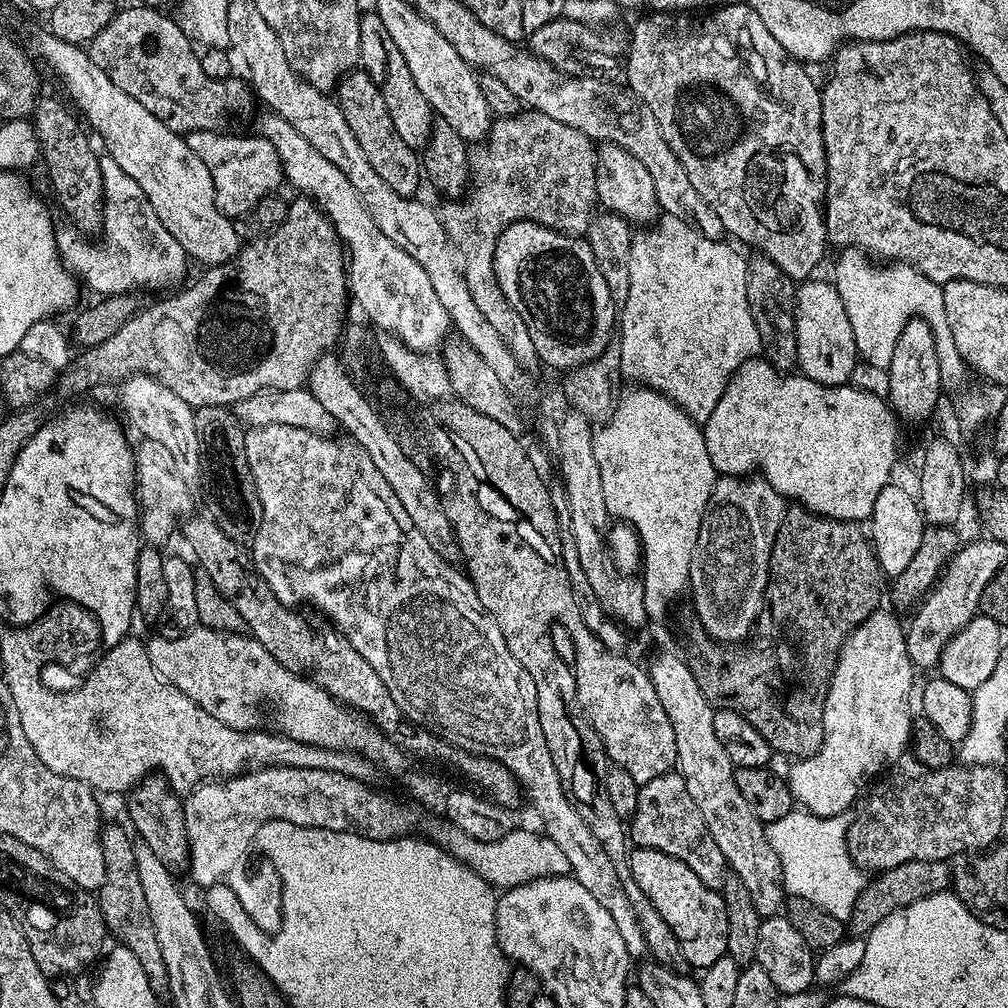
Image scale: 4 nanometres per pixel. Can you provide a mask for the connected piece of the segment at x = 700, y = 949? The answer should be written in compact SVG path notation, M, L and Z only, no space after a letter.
M633 847L628 853L627 875L638 882L642 894L646 894L658 914L666 918L666 926L674 930L689 965L703 970L727 953L724 899L717 889L706 886L706 882L702 882L686 862L670 854L662 854L662 850Z

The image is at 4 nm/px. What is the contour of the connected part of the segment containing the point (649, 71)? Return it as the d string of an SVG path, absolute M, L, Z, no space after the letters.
M736 2L736 4L730 4L728 6L718 6L710 11L707 11L703 14L687 14L687 13L670 13L670 12L650 12L646 16L640 19L634 26L632 30L632 42L630 48L627 52L628 60L624 62L624 68L626 64L626 81L629 91L633 95L639 97L641 101L646 106L650 107L650 112L654 115L654 118L658 121L658 126L660 133L663 134L663 137L666 138L666 142L670 143L670 148L674 150L674 154L678 155L678 160L682 162L683 169L686 170L687 177L690 179L690 184L694 186L694 190L707 205L710 206L710 210L714 210L714 214L718 214L718 222L722 222L722 226L727 232L727 235L733 241L741 240L744 244L749 244L750 247L756 248L757 253L764 255L770 262L778 267L782 266L812 266L815 270L821 267L820 259L824 256L824 248L829 247L828 242L828 231L824 225L824 191L828 185L828 171L826 170L826 154L825 154L825 144L824 139L821 134L821 94L818 84L815 84L813 78L808 74L809 69L801 64L799 60L796 60L792 56L788 55L785 49L783 49L782 44L774 38L774 34L770 33L770 30L766 29L766 26L762 23L762 18L759 18L758 14L752 7L746 6L743 2Z

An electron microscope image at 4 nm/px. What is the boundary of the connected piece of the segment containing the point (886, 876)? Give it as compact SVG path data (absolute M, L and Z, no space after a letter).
M911 860L910 862L902 862L893 868L886 868L883 872L875 873L865 883L862 894L858 894L858 902L852 908L852 917L846 922L851 935L853 932L854 935L860 936L859 938L867 937L868 932L874 930L874 926L878 926L878 922L882 922L882 918L894 914L894 910L898 910L902 906L910 906L910 902L918 902L930 894L945 891L949 887L951 878L952 869L943 860Z

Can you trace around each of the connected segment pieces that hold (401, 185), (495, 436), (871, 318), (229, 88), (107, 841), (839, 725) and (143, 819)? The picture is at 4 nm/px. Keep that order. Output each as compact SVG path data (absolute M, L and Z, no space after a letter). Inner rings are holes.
M351 70L339 79L334 89L334 99L340 105L342 118L346 118L346 126L350 126L350 134L358 138L358 146L362 146L362 154L366 154L366 162L374 166L374 174L403 196L415 197L422 184L422 160L417 149L406 146L402 138L398 138L398 130L394 130L394 122L390 122L390 110L386 110L386 101L378 86L363 70Z
M455 398L445 399L435 405L436 409L442 414L444 422L458 434L462 436L472 448L476 448L478 456L482 458L486 472L494 480L494 484L524 512L528 512L530 520L536 524L536 528L550 540L562 542L562 520L556 517L556 504L552 501L552 496L548 493L548 488L544 485L544 480L540 477L538 469L532 465L532 460L528 457L526 449L520 445L521 437L517 433L506 430L506 426L494 422L494 418L486 418L486 414L478 414L470 406L466 406Z
M859 248L843 249L840 255L836 260L834 283L842 298L842 306L846 306L846 318L850 318L850 326L854 330L856 355L861 361L887 369L898 334L902 334L906 322L913 317L928 323L934 334L937 352L944 354L949 351L952 335L950 322L946 322L944 289L941 285L923 276L911 264L873 262Z
M147 4L120 9L106 25L90 40L86 46L88 57L96 66L101 67L114 86L142 103L150 114L158 118L164 126L176 133L186 136L189 132L200 132L215 129L223 116L232 116L246 111L254 104L251 87L238 76L226 79L212 79L203 72L199 51L191 37L188 37L179 21L166 16L161 9L151 8Z
M105 823L100 829L100 845L106 862L106 878L104 885L98 890L98 903L104 923L117 936L121 945L134 952L135 957L142 962L150 986L155 990L164 990L168 987L166 962L162 962L162 950L158 946L158 938L152 929L152 921L148 919L148 907L142 894L142 882L138 882L138 866L134 862L134 843L129 829L120 824Z
M884 611L872 612L845 640L824 703L822 746L816 755L797 759L793 763L796 765L786 772L793 801L814 816L845 815L849 811L847 808L857 803L861 793L909 751L914 712L908 709L908 695L912 692L914 665L908 656L905 625L900 625L895 611Z
M149 774L127 793L128 816L132 819L131 827L136 827L135 835L139 843L150 846L154 855L162 858L162 866L170 870L187 869L188 839L184 822L184 805L181 797L173 792L168 781L159 774ZM140 835L140 836L138 836Z

